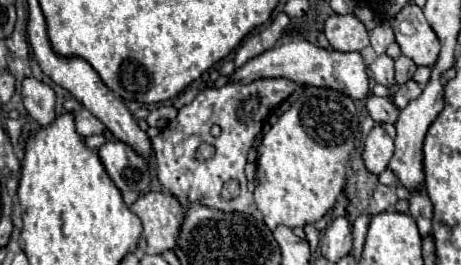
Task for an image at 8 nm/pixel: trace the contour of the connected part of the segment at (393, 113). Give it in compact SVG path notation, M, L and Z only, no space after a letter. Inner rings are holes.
M370 95L366 99L366 109L376 123L392 123L394 125L400 115L400 109L396 105L392 105L392 101L388 97Z

